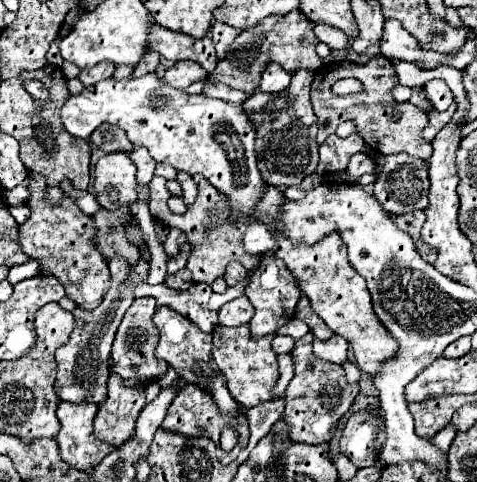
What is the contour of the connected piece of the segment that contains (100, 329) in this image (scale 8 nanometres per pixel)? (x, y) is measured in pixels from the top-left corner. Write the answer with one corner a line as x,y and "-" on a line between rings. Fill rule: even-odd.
131,215
127,221
127,241
139,247
141,257
135,265
129,261
123,261
123,257
115,255
109,261
109,271
111,271
111,287
107,295
103,297
101,305
93,311
83,311
75,309
75,329
69,337
69,341
57,349
55,361
57,361
57,381
55,381
55,391
59,399
71,401
71,403
101,403
107,397
107,379
109,379
109,353
111,353
111,343
115,337
115,331
125,315
125,311
131,307
135,301
135,287
145,281
149,273
149,251
145,237
137,225
137,217
-
89,343
91,343
91,355
89,355

